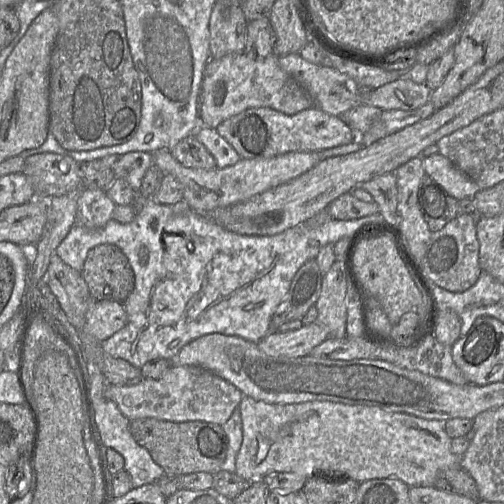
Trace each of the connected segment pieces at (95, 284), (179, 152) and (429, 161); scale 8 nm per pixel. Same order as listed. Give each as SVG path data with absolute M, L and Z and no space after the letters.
M101 244L90 249L81 274L96 301L123 303L135 286L128 258L113 244Z
M189 135L170 148L172 155L184 166L203 168L217 167L214 156L195 135Z
M440 153L423 157L423 167L428 177L457 200L473 198L480 191L471 178Z

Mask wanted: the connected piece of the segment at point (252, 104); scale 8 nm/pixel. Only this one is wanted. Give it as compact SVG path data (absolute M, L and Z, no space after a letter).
M245 53L211 58L204 69L199 115L201 126L215 128L226 119L249 108L269 107L287 115L294 115L313 106L302 85L279 64L275 53L265 58L251 58Z

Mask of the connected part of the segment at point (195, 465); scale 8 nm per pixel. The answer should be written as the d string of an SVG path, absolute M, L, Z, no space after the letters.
M156 418L130 420L129 431L138 445L148 450L165 475L196 472L215 474L221 470L228 449L228 438L221 425L203 421L171 422Z

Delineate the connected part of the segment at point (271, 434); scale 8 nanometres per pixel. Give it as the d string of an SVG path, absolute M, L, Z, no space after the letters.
M243 396L238 409L242 419L243 440L236 456L235 473L249 482L263 480L269 472L291 472L305 478L325 476L330 479L353 479L358 483L397 478L409 487L433 487L442 471L460 468L461 457L452 453L452 439L445 432L445 422L442 421L385 411L376 406L331 401L269 404L248 396Z

